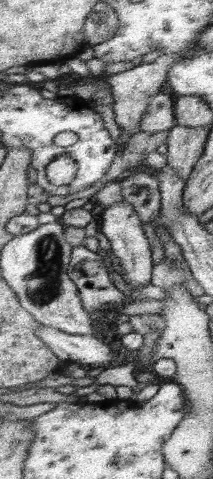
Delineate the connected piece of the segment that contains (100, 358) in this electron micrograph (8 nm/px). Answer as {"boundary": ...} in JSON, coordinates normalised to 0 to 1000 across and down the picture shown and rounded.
{"boundary":[[[197,678],[174,689],[174,699],[192,704],[197,710],[216,712],[216,718],[235,720],[235,727],[249,729],[254,739],[286,747],[291,754],[347,756],[357,762],[399,764],[479,764],[507,768],[535,752],[535,735],[507,718],[488,718],[484,706],[451,704],[441,699],[333,699],[296,689]]]}

